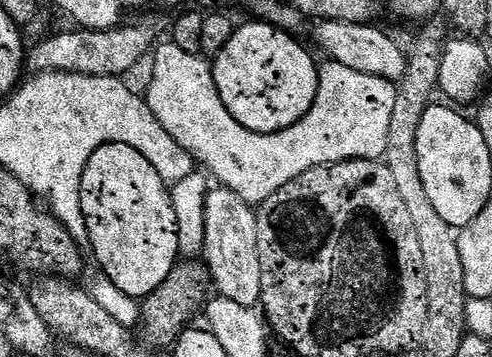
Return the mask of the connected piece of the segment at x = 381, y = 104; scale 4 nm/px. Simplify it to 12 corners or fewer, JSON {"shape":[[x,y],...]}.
{"shape":[[154,50],[147,106],[252,207],[313,167],[378,161],[397,85],[324,60],[317,99],[254,133],[206,56]]}

